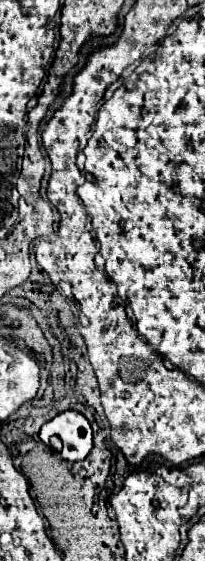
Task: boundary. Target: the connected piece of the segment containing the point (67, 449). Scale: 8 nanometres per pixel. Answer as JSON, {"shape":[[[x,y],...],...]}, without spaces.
{"shape":[[[63,411],[49,423],[45,423],[39,431],[39,437],[43,443],[49,443],[49,437],[59,435],[63,441],[61,457],[65,461],[83,461],[91,447],[93,447],[93,435],[89,421],[79,411]]]}

